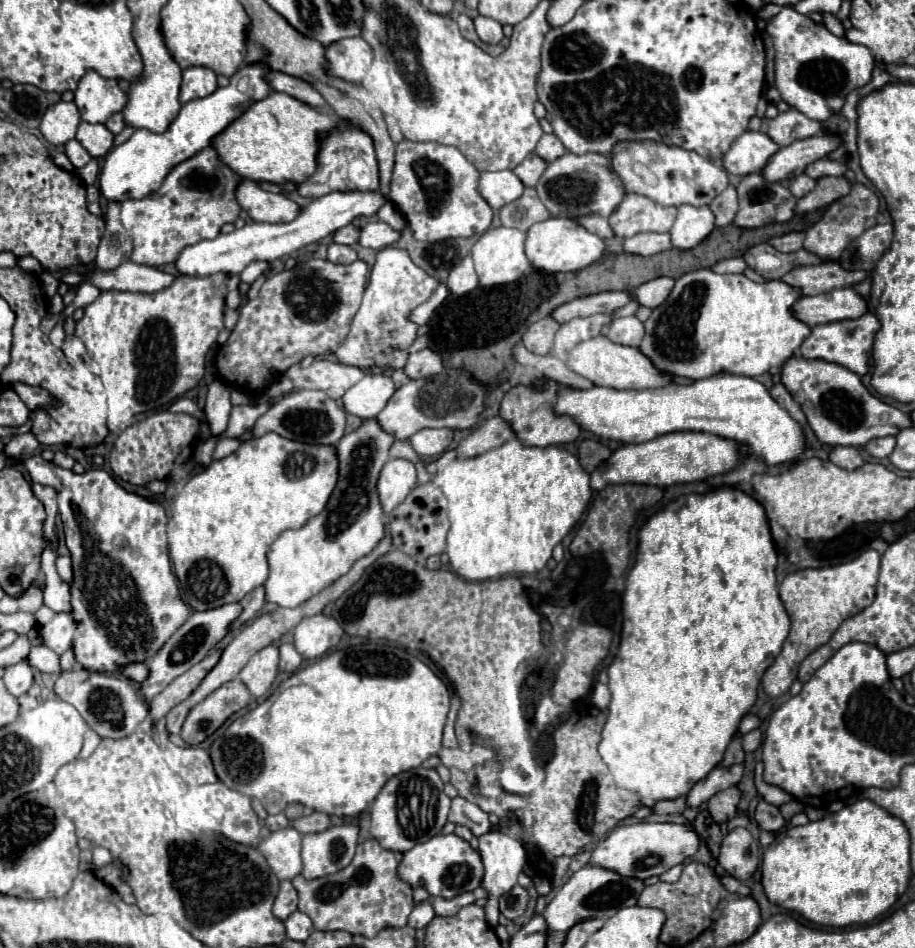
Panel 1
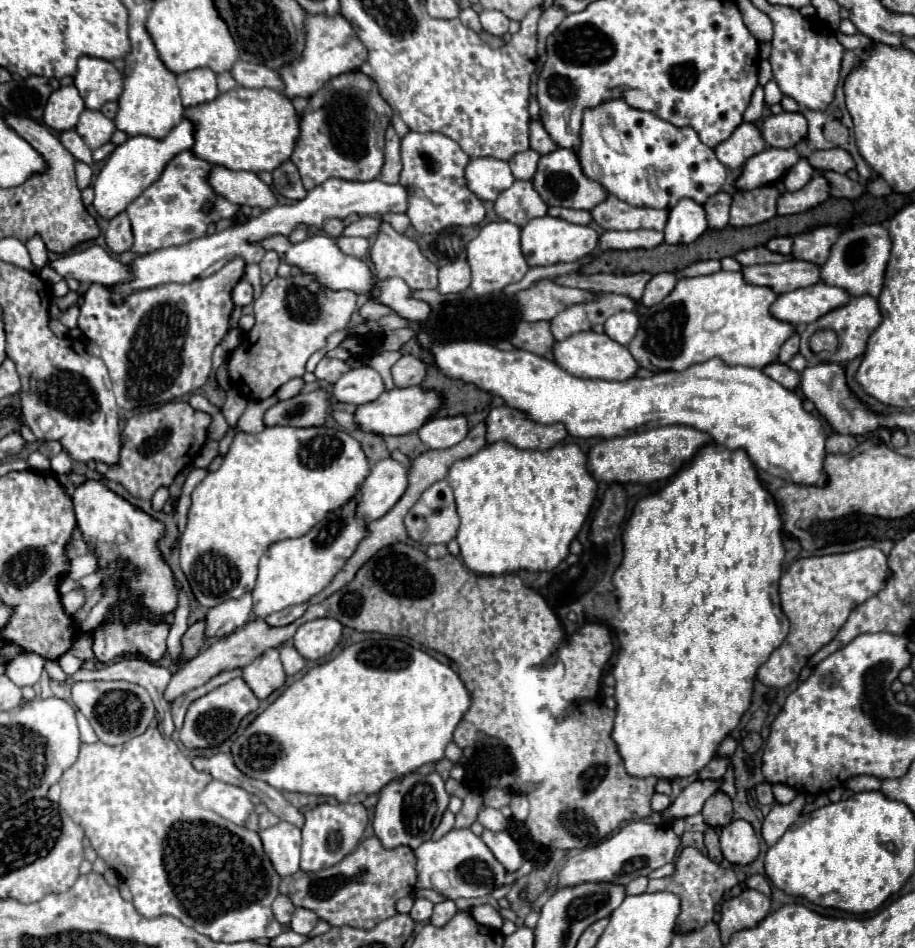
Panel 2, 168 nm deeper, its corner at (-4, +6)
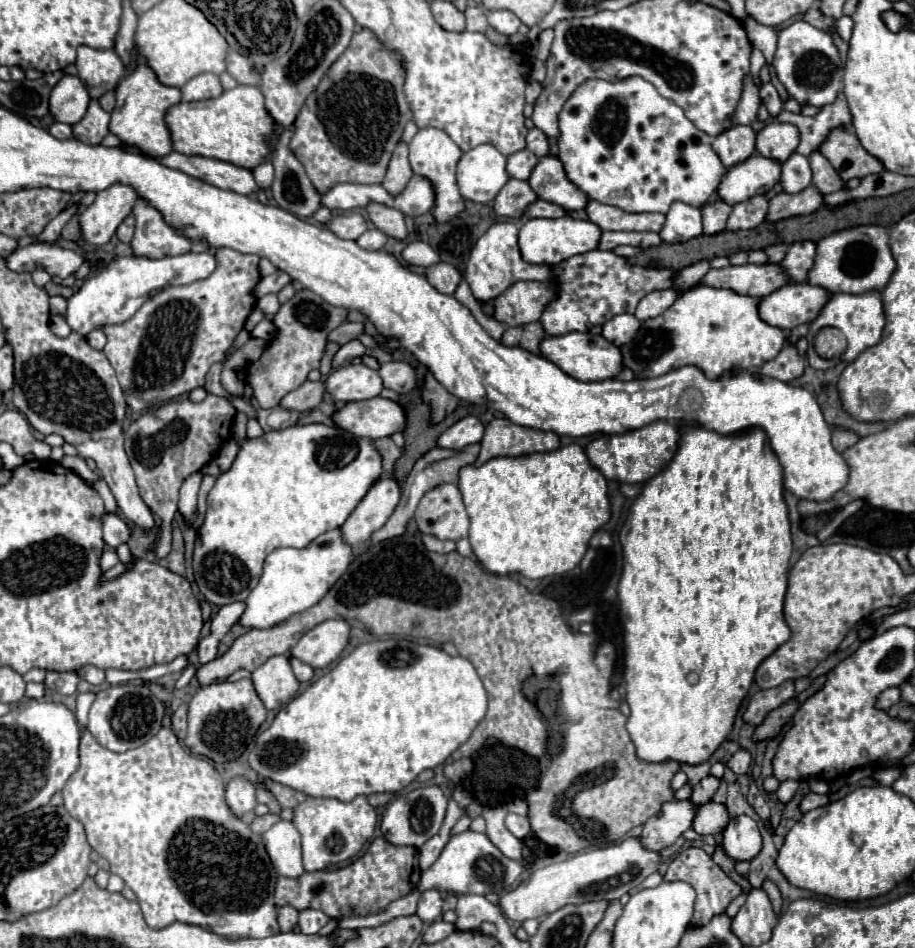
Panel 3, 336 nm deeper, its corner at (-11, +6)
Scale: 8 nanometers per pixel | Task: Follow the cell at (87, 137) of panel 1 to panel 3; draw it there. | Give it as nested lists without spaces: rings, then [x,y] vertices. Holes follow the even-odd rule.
[[[93,99],[89,103],[85,117],[79,123],[75,123],[71,129],[75,139],[89,145],[99,145],[101,139],[109,133],[109,113],[99,107],[97,99]]]

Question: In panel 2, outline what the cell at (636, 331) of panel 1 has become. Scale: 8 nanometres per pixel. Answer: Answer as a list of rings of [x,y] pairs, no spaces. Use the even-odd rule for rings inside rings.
[[[620,311],[604,323],[604,333],[622,345],[628,345],[634,339],[638,327],[640,319],[634,311]]]

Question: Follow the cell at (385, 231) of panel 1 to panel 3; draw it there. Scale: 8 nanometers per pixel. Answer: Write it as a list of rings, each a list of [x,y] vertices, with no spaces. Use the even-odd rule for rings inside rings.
[[[359,213],[337,215],[331,219],[331,223],[327,223],[327,229],[341,239],[357,239],[359,235],[363,235],[363,231],[367,231],[367,219]]]

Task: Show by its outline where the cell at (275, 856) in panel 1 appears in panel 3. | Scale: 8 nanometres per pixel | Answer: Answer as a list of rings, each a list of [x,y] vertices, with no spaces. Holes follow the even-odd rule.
[[[279,821],[269,831],[263,833],[263,843],[267,855],[281,877],[299,877],[303,875],[301,865],[301,837],[291,821]]]

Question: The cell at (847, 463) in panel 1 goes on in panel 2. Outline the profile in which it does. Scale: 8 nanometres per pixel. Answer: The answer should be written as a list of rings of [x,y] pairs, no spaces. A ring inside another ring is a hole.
[[[830,435],[826,441],[826,453],[848,453],[858,447],[858,441],[852,435]]]

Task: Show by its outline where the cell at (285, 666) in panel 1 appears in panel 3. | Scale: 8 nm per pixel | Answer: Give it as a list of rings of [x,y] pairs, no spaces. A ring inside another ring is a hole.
[[[291,659],[291,667],[293,667],[293,673],[295,673],[295,677],[301,681],[301,683],[305,683],[305,681],[311,681],[313,679],[313,669],[309,667],[309,665],[305,665],[305,663],[301,663],[299,659]]]

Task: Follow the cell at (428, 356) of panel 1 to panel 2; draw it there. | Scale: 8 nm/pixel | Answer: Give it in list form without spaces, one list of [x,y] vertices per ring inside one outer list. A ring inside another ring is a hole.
[[[404,355],[392,367],[392,375],[394,375],[394,385],[396,387],[420,385],[426,377],[426,363],[420,361],[418,357],[414,357],[414,355]]]

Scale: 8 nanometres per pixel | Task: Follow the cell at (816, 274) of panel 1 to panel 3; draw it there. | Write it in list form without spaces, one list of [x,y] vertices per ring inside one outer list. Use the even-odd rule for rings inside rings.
[[[775,263],[765,265],[729,265],[725,269],[709,269],[701,279],[701,285],[715,289],[731,289],[739,295],[765,297],[779,287],[791,283],[791,279]]]

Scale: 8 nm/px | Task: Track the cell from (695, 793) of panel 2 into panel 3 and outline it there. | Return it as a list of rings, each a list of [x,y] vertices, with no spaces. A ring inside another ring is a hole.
[[[689,799],[665,803],[655,817],[645,821],[641,831],[643,847],[649,851],[663,851],[665,847],[671,847],[691,827],[695,811],[697,809]]]

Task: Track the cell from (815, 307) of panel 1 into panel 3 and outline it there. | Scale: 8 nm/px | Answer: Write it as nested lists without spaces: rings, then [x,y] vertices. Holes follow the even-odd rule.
[[[789,283],[759,301],[759,317],[779,329],[811,323],[827,303],[829,293],[807,283]]]

